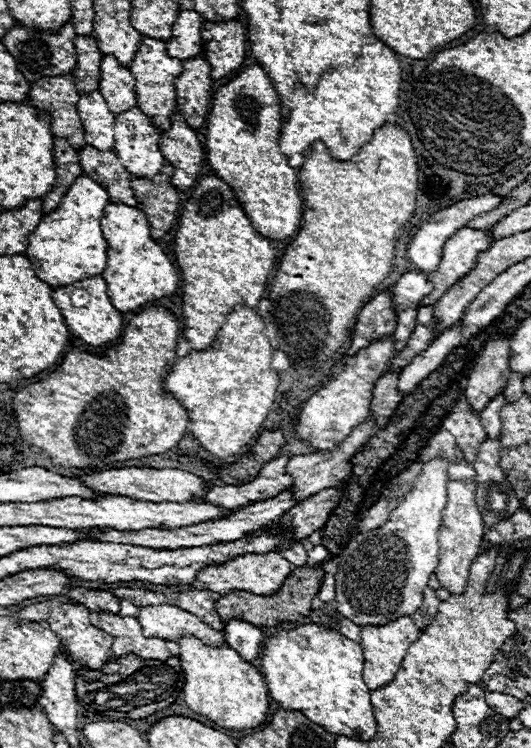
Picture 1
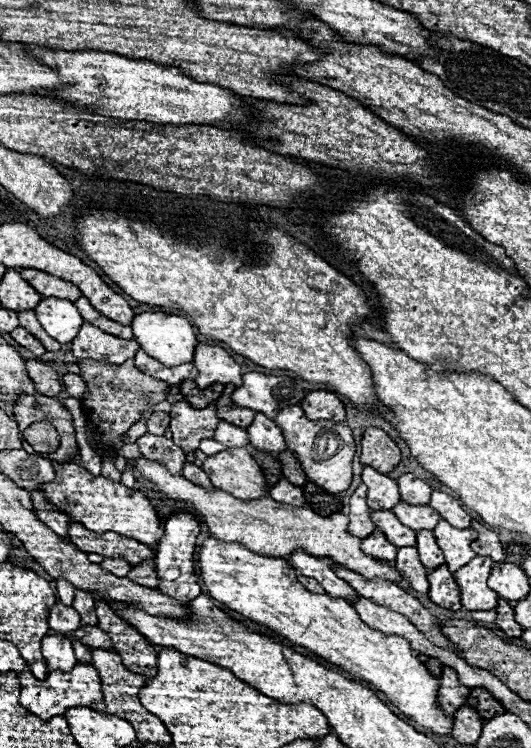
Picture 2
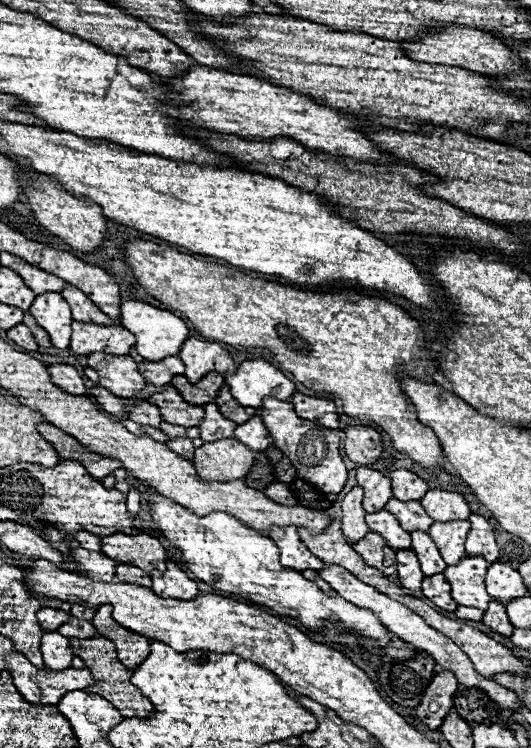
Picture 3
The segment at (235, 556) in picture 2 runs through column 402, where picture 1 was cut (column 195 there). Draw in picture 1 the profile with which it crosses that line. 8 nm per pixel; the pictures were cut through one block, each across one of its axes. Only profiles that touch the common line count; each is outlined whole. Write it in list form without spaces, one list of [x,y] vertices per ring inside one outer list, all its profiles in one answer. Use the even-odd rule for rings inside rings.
[[[180,638],[180,664],[184,672],[184,702],[192,712],[206,716],[210,722],[226,730],[252,730],[268,720],[268,688],[264,676],[228,644],[220,648],[208,648],[198,638]]]

